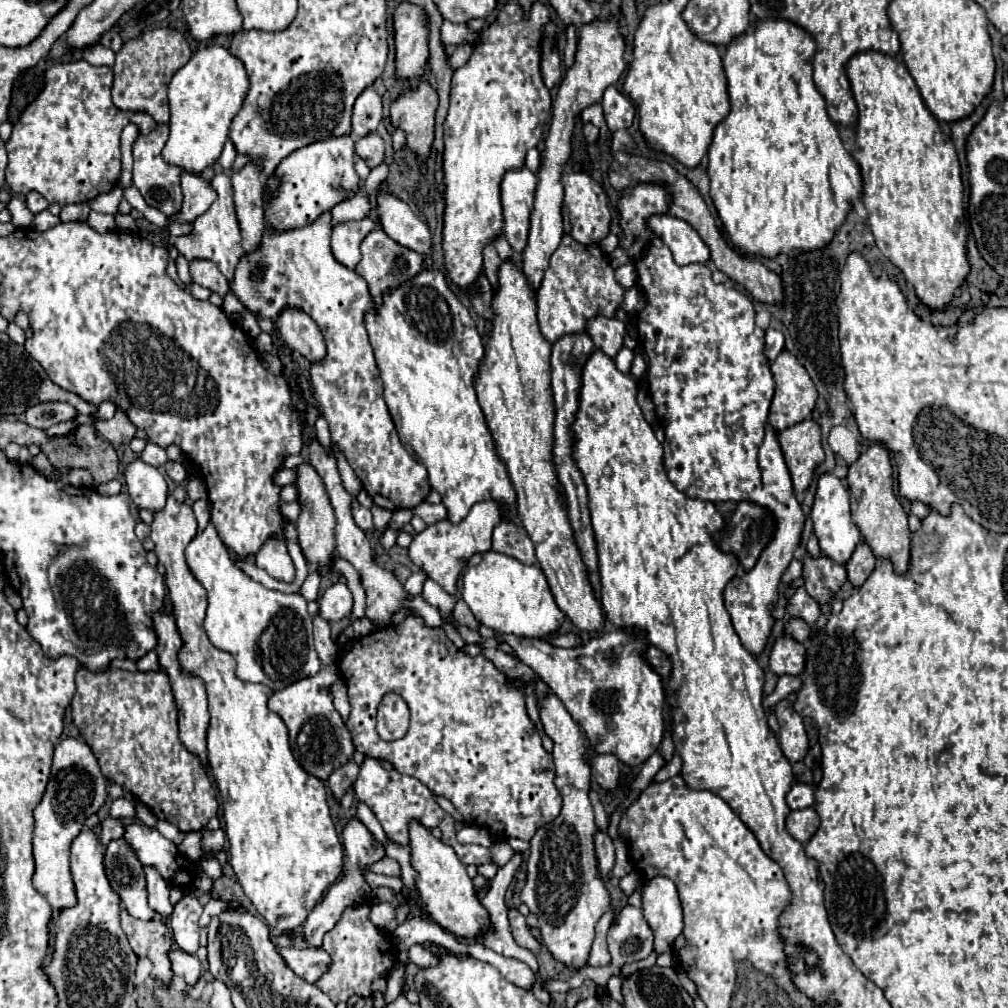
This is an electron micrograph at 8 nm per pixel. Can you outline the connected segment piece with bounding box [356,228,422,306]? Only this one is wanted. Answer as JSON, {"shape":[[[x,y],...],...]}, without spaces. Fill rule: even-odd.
{"shape":[[[374,228],[364,240],[362,240],[362,246],[360,246],[360,252],[362,252],[362,258],[356,266],[356,272],[368,282],[368,288],[370,288],[370,294],[372,294],[372,300],[374,304],[380,306],[382,302],[382,294],[410,278],[414,278],[420,270],[422,270],[422,256],[412,252],[412,250],[406,250],[404,246],[398,246],[392,238],[386,236],[386,232],[382,228]]]}

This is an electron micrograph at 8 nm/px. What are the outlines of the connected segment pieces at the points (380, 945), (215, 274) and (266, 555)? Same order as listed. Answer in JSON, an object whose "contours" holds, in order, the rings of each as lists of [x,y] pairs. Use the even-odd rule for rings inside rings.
{"contours":[[[[370,906],[346,908],[338,924],[326,934],[322,948],[332,956],[334,966],[330,966],[330,974],[324,974],[316,986],[330,996],[332,1002],[348,1000],[352,994],[372,996],[374,990],[386,990],[386,976],[396,962],[396,952],[392,952],[390,936],[384,934],[368,920]]],[[[192,260],[190,262],[190,274],[192,280],[220,296],[224,296],[228,292],[228,280],[226,276],[218,270],[218,266],[214,266],[214,262],[210,260]]],[[[272,538],[268,540],[262,550],[256,554],[256,566],[264,568],[272,578],[282,580],[282,582],[292,582],[294,580],[294,564],[292,558],[284,546],[284,542]]]]}

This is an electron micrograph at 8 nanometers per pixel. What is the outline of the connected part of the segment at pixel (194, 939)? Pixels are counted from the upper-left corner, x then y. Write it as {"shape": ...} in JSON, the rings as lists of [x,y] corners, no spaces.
{"shape":[[[184,896],[176,904],[176,908],[170,916],[170,926],[172,926],[172,932],[174,932],[174,940],[188,954],[196,954],[196,950],[200,948],[198,946],[200,914],[202,914],[200,902],[192,896]]]}

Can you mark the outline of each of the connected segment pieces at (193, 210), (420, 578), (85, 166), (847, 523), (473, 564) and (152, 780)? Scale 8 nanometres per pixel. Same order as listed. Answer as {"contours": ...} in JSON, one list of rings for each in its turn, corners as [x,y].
{"contours":[[[[196,172],[182,174],[182,194],[184,194],[182,214],[174,216],[174,220],[178,222],[194,222],[218,198],[212,184],[202,174]]],[[[420,570],[420,572],[414,572],[406,582],[404,582],[404,588],[408,594],[420,594],[422,592],[422,584],[424,584],[424,578],[426,574]]],[[[84,58],[64,64],[54,64],[46,70],[46,84],[42,94],[22,112],[20,120],[14,124],[12,136],[6,142],[8,150],[8,168],[6,184],[14,194],[38,192],[48,204],[74,204],[88,202],[98,194],[110,192],[120,178],[120,134],[126,124],[136,124],[142,134],[148,134],[156,122],[144,112],[122,112],[112,104],[112,68],[110,66],[92,66]]],[[[830,472],[820,476],[810,518],[814,522],[814,534],[818,536],[818,544],[822,548],[822,554],[828,556],[828,558],[832,558],[838,564],[846,564],[850,560],[856,544],[860,542],[860,532],[858,532],[856,524],[852,522],[850,496],[848,496],[848,488],[846,488],[844,480],[836,478]]],[[[494,550],[474,554],[466,564],[460,594],[480,624],[492,628],[496,634],[516,634],[526,638],[542,638],[558,628],[564,614],[558,610],[538,564],[526,566],[516,558]]],[[[80,666],[76,672],[76,694],[70,708],[80,736],[94,750],[108,782],[120,784],[124,792],[130,792],[138,802],[148,806],[158,820],[174,824],[180,832],[196,832],[206,828],[208,820],[216,816],[216,792],[202,766],[202,760],[188,752],[176,736],[178,712],[170,682],[164,672],[128,672],[118,668],[92,672],[86,666]]]]}

